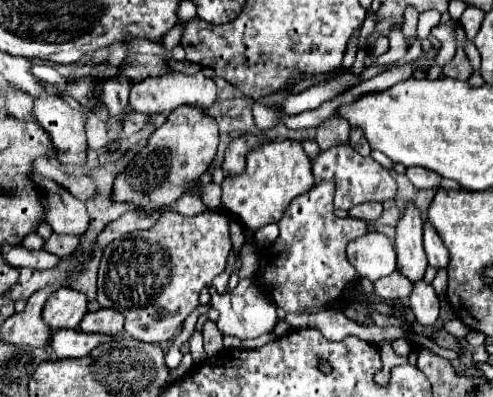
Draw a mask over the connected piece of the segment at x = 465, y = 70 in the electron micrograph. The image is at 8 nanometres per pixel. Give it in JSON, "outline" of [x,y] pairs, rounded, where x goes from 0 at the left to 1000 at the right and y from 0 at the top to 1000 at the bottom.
{"outline":[[[931,116],[921,146],[909,164],[901,164],[897,184],[905,194],[917,194],[917,199],[949,199],[949,189],[957,184],[957,169],[941,139],[941,123]]]}

